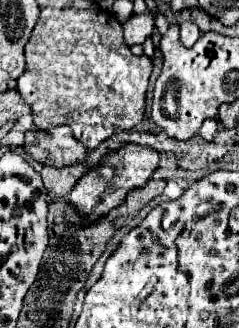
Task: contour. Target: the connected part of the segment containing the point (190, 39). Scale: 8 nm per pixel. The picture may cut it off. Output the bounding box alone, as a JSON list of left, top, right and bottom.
[180,21,200,47]

